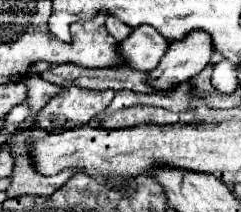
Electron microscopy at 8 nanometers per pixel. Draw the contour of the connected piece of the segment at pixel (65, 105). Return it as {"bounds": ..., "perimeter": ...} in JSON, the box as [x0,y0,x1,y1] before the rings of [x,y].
{"bounds":[46,87,114,123],"perimeter":[[[66,87],[62,93],[52,97],[46,109],[54,115],[64,115],[74,123],[90,123],[96,115],[100,115],[110,101],[114,99],[112,89],[84,89],[84,87]]]}

